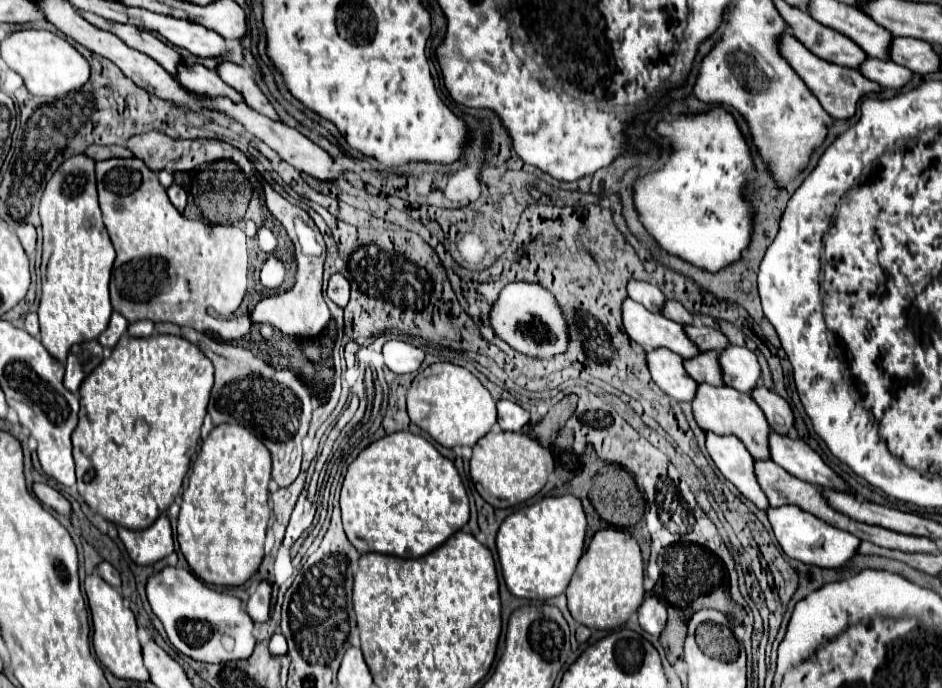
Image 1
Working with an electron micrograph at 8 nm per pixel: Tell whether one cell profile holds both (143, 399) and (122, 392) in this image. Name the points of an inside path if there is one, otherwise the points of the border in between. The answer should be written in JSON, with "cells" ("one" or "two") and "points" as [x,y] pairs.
{"cells":"one","points":[[134,389]]}

